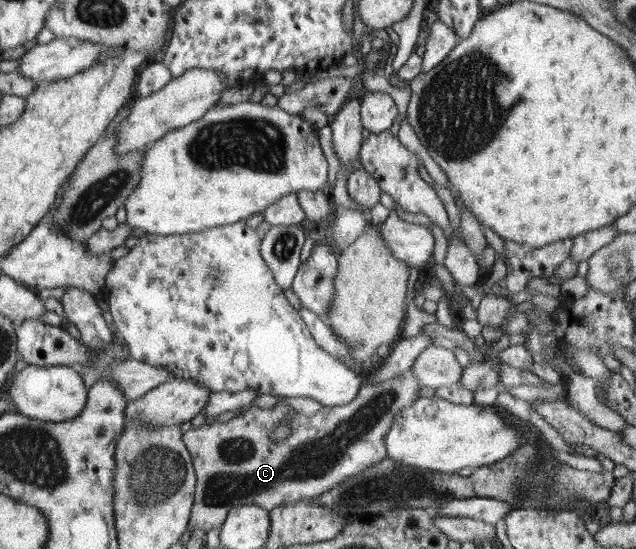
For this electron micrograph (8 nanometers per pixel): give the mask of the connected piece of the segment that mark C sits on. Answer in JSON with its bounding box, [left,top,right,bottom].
[182,371,421,531]

